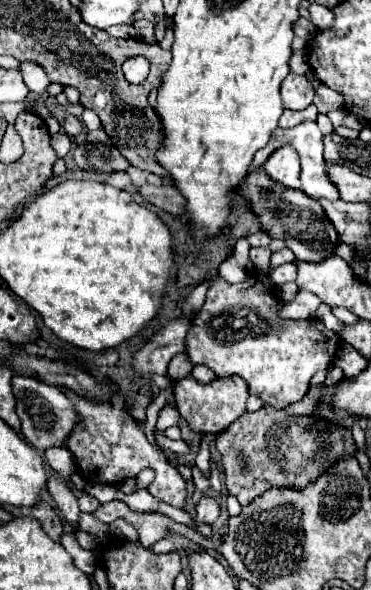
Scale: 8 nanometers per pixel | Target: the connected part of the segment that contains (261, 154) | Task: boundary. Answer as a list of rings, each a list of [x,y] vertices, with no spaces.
[[[302,122],[300,126],[296,126],[296,128],[292,128],[292,130],[276,128],[276,130],[272,132],[272,136],[270,136],[270,142],[268,142],[262,150],[256,152],[254,162],[252,162],[252,168],[262,166],[262,164],[266,162],[266,158],[268,158],[276,148],[280,148],[282,144],[292,144],[292,146],[296,148],[296,152],[300,154],[300,160],[302,160],[302,172],[300,172],[302,192],[306,192],[308,196],[318,198],[318,200],[320,200],[320,198],[326,198],[326,200],[330,200],[330,202],[340,200],[338,188],[336,188],[336,184],[330,180],[330,176],[328,176],[328,172],[326,172],[326,160],[322,158],[322,132],[320,132],[320,128],[318,128],[316,122]]]

